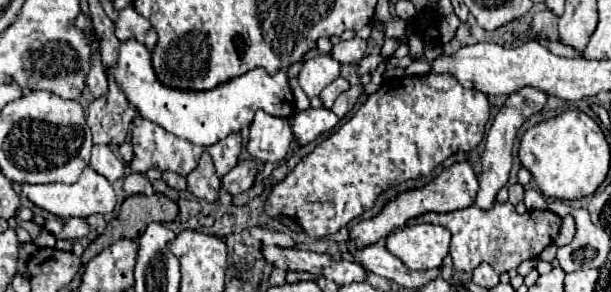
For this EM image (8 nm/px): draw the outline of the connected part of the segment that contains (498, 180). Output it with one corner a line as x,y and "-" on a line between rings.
525,86
523,90
517,90
515,94
509,94
505,104
501,106
499,114
495,116
493,124
491,124
491,130
487,132
487,144
485,144
485,152
481,156
481,164
483,164
483,170
479,174
479,192
477,192
477,198
475,198
475,204
481,208
481,210
491,210
493,202
495,202
495,196
497,192
507,184
507,178
509,178
509,170
511,170
511,148
513,148
513,140
515,140
515,134
519,130
519,126
533,114
533,112
539,112
545,102
547,102
547,94
543,94
543,90
535,90
533,86

